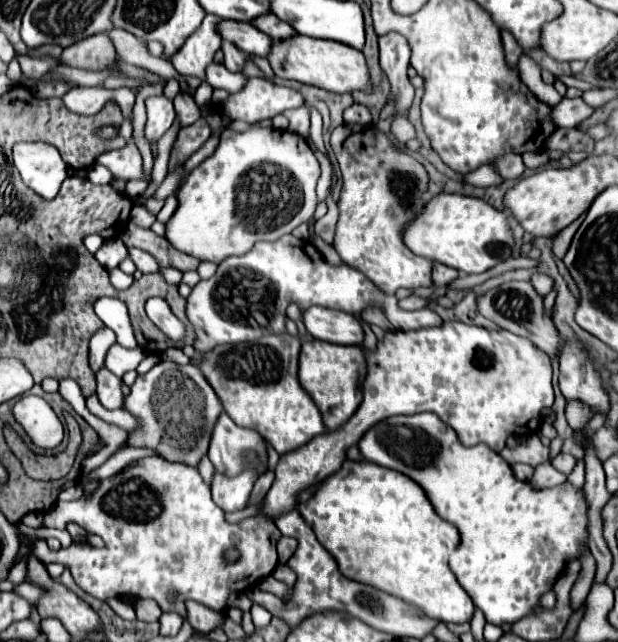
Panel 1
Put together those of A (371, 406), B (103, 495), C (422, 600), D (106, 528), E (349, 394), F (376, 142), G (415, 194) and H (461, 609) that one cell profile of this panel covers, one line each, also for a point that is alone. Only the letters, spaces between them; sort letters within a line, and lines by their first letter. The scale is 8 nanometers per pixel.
A
B D
C H
E
F G

